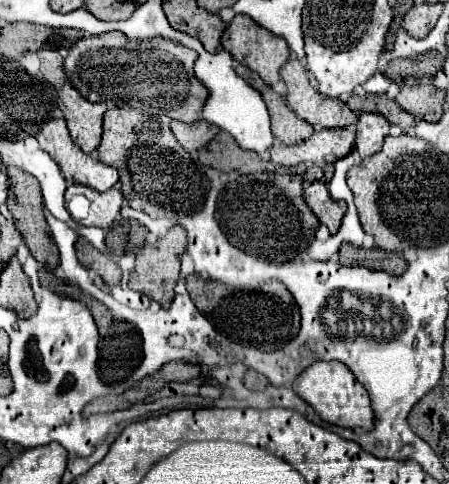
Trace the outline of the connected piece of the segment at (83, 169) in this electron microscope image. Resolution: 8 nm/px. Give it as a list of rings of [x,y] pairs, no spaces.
[[[51,119],[51,121],[47,121],[45,127],[39,131],[37,141],[39,141],[39,147],[41,147],[45,153],[49,153],[51,159],[59,165],[59,169],[63,171],[63,175],[65,175],[67,179],[71,179],[73,183],[91,187],[91,189],[95,189],[95,191],[107,191],[109,187],[113,187],[113,185],[119,181],[117,169],[113,169],[113,167],[109,167],[109,165],[93,159],[91,155],[83,153],[83,151],[73,143],[65,119]]]

